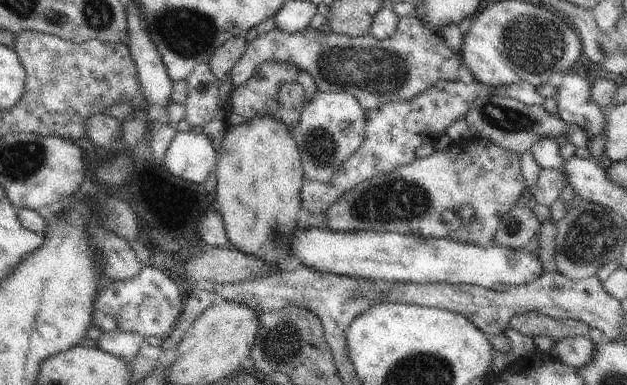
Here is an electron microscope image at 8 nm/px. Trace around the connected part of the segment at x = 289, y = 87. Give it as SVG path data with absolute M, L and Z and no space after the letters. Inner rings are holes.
M263 63L257 72L243 84L232 90L227 108L227 129L247 122L251 117L270 114L277 120L283 121L291 132L300 121L300 114L309 99L317 92L317 88L304 70L293 67L290 63Z

